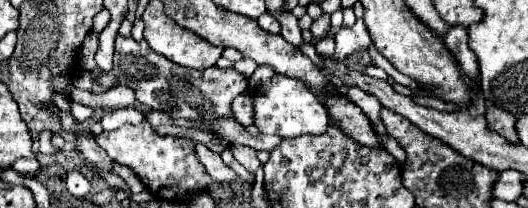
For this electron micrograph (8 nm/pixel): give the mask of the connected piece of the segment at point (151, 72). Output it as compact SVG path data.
M116 36L116 52L114 52L114 72L102 74L98 78L98 84L104 88L110 88L114 84L130 86L136 92L136 100L144 106L168 112L172 118L184 118L196 124L196 128L204 132L212 132L212 124L216 118L232 118L232 100L246 92L248 78L234 68L206 68L206 70L194 70L184 68L174 62L170 62L166 56L156 54L148 48L144 40L136 42L134 38Z

